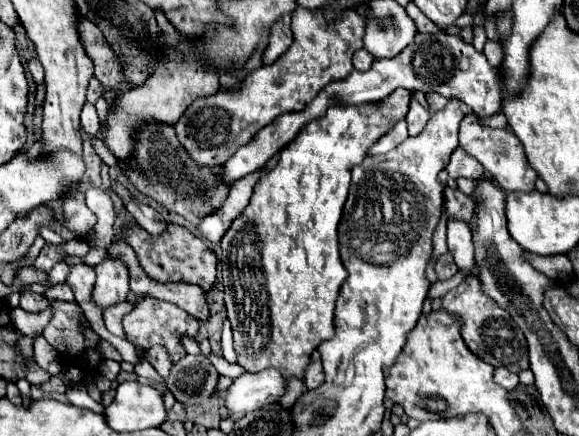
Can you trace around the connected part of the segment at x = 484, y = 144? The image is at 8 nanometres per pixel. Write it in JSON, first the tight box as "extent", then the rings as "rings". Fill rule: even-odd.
{"extent":[460,116,538,192],"rings":[[[466,116],[460,124],[460,146],[472,154],[484,168],[486,172],[492,174],[492,178],[506,190],[506,192],[532,192],[534,184],[538,180],[538,174],[534,172],[534,168],[528,164],[526,154],[524,154],[524,146],[520,144],[520,140],[510,132],[510,130],[494,130],[494,128],[486,128],[482,124],[476,122],[474,116]]]}

